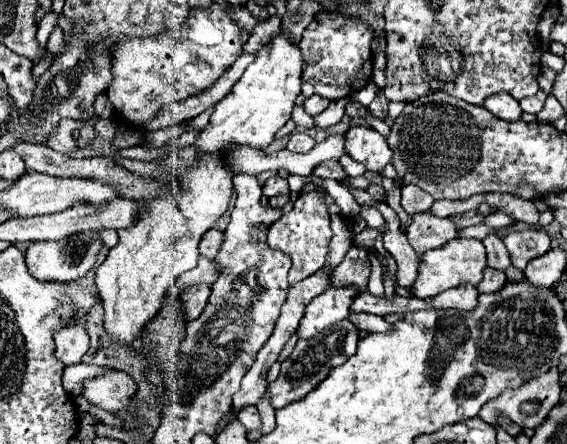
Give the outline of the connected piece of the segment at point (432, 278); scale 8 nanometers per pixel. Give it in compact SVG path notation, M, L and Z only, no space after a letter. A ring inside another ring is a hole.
M454 238L446 246L438 250L428 250L420 256L420 268L418 268L418 280L412 286L412 292L416 298L432 298L448 288L456 288L460 284L472 284L478 286L480 278L484 274L484 268L488 268L486 260L486 250L480 240L464 240L464 238Z

